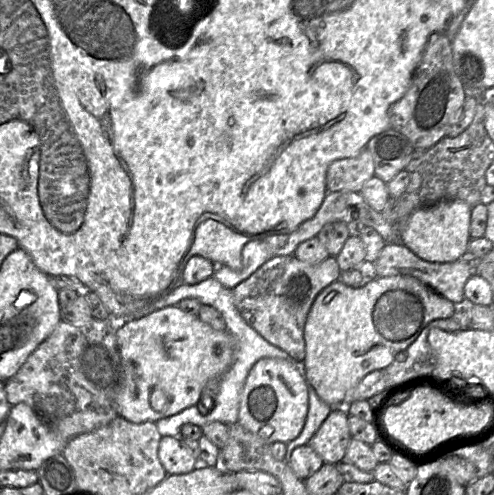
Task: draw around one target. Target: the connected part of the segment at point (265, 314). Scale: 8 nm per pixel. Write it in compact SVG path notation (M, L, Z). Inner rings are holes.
M294 255L274 256L232 289L234 304L248 325L301 364L306 356L304 329L312 304L322 290L339 280L340 275L335 256L317 265L302 262Z

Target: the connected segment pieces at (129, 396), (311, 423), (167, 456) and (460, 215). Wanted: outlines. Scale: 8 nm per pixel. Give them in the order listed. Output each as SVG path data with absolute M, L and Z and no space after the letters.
M177 305L160 308L141 318L129 318L118 322L116 327L123 369L122 388L116 397L116 411L119 417L136 424L156 423L197 405L207 381L221 377L233 361L235 343L232 336L227 331L213 329L196 315L185 313Z
M308 384L309 409L305 425L297 438L287 443L285 460L288 462L295 448L309 442L328 417L333 407L324 402L315 389Z
M181 435L162 437L158 456L168 475L189 473L199 464Z
M449 200L414 211L400 225L400 242L420 258L430 262L454 262L467 254L471 240L472 207L462 200Z

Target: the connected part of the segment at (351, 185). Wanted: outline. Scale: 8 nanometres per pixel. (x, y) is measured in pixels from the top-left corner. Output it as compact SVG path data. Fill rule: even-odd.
M365 148L356 157L335 160L329 165L326 172L327 192L360 192L365 182L374 174L372 154Z

